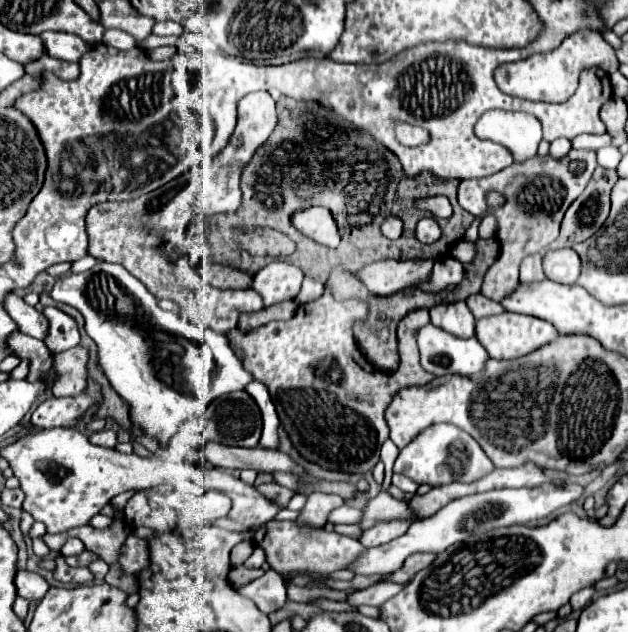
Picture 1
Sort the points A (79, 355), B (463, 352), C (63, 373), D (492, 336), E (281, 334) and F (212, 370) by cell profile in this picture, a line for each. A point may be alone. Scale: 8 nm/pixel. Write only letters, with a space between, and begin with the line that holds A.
A C
B
D
E
F

